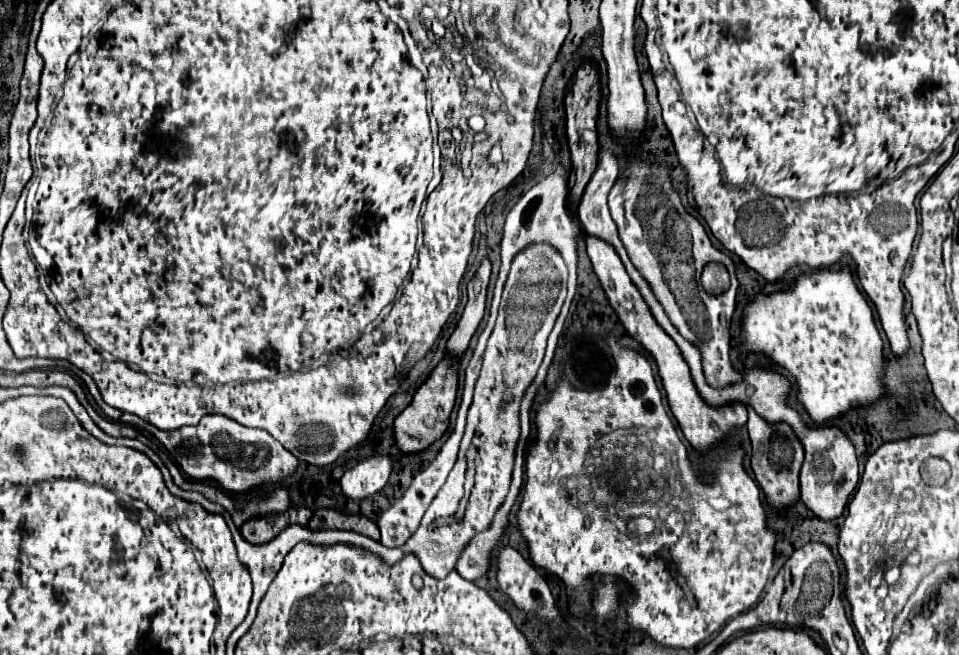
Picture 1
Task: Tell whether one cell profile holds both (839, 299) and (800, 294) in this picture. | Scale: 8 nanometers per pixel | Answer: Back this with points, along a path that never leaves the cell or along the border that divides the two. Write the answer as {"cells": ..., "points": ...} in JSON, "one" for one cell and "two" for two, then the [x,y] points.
{"cells":"one","points":[[820,297]]}

